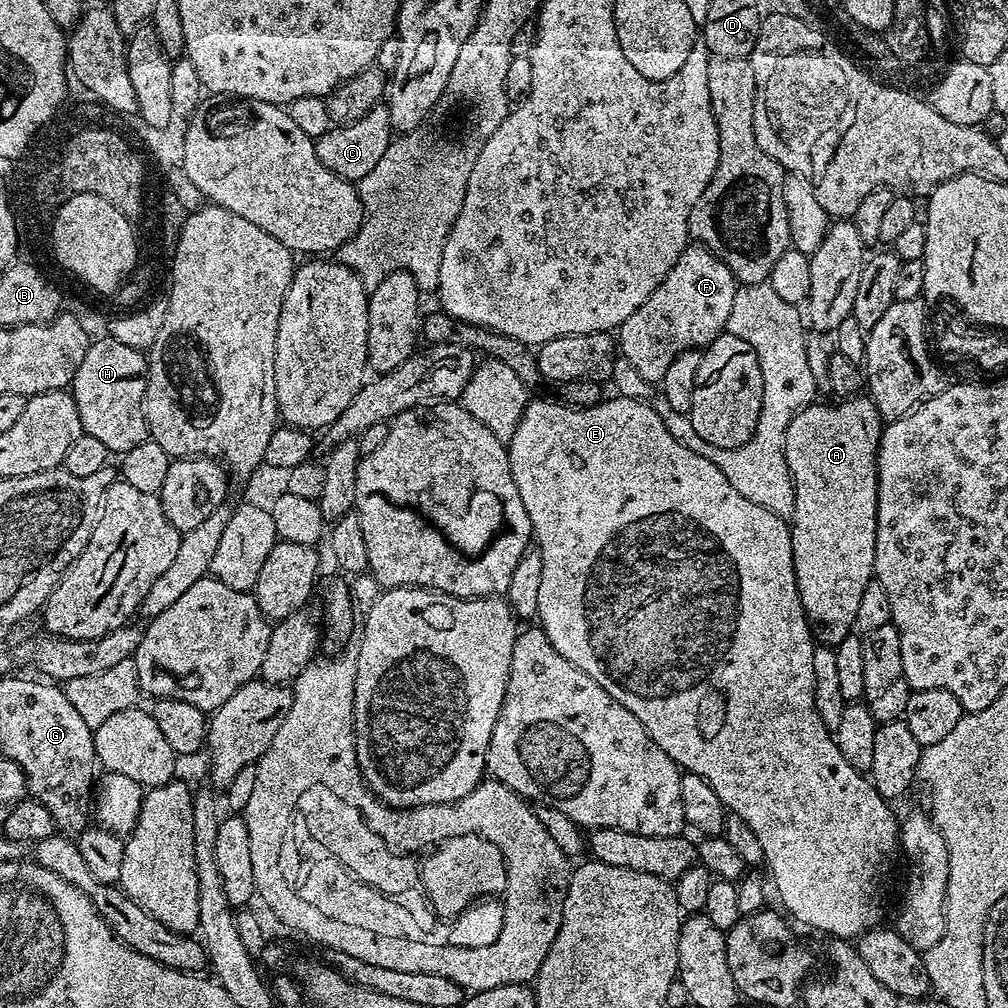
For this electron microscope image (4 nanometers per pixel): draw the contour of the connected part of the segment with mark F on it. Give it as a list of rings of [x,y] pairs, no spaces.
[[[699,246],[685,248],[654,294],[620,324],[619,355],[630,362],[648,384],[659,385],[674,358],[683,352],[707,348],[727,329],[737,287],[736,276],[714,253]]]

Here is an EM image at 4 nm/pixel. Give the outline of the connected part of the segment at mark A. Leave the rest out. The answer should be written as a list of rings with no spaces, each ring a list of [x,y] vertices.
[[[864,394],[832,402],[836,404],[820,403],[813,402],[801,410],[786,430],[786,462],[796,491],[790,531],[794,574],[804,613],[819,643],[835,646],[842,642],[842,638],[853,635],[858,601],[874,576],[878,502],[876,455],[880,449],[882,421],[874,402]]]

